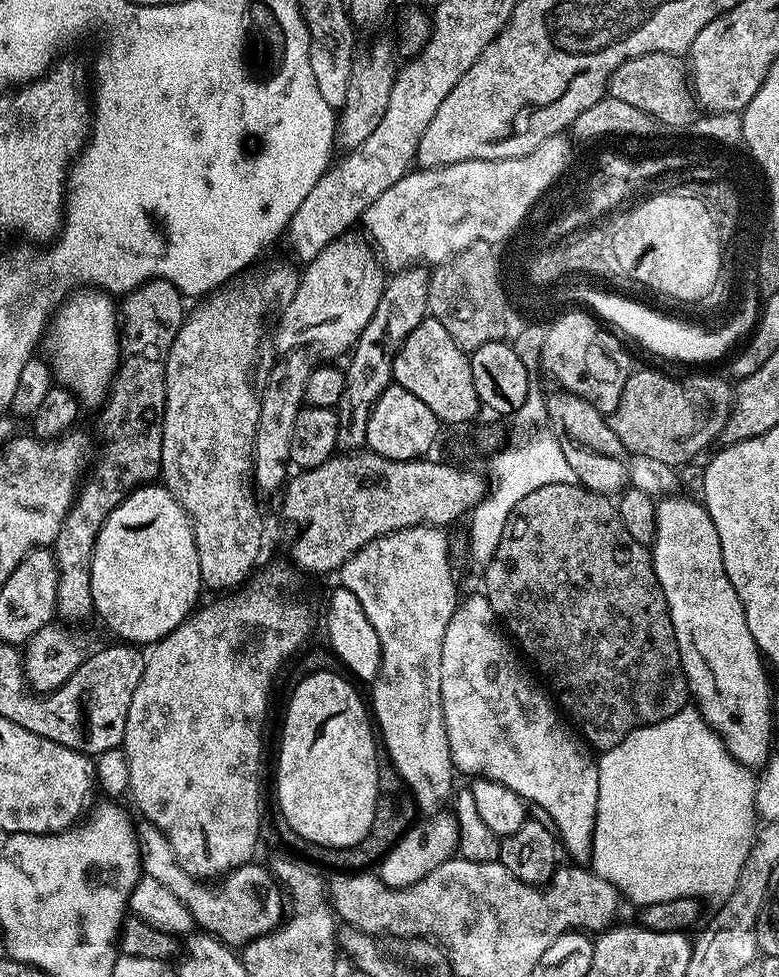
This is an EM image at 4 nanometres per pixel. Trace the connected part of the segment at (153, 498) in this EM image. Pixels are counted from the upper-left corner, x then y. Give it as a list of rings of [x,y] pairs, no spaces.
[[[159,483],[143,485],[133,489],[127,497],[102,522],[96,534],[96,540],[92,546],[92,561],[90,562],[90,594],[92,595],[92,607],[95,615],[100,615],[104,619],[104,624],[113,632],[113,637],[127,642],[133,646],[147,646],[156,640],[162,639],[166,634],[173,632],[182,621],[187,620],[190,613],[197,607],[196,599],[200,596],[202,581],[198,570],[198,546],[194,542],[192,533],[192,522],[188,518],[187,512],[170,493],[168,489]]]

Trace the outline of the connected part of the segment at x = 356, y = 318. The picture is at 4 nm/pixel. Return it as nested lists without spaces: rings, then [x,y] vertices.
[[[344,238],[332,241],[315,258],[303,265],[298,290],[294,298],[283,305],[284,317],[280,320],[280,333],[276,336],[278,343],[292,348],[288,350],[299,349],[296,348],[299,344],[325,344],[332,352],[347,353],[362,334],[366,322],[370,322],[386,280],[385,277],[380,277],[380,272],[376,269],[375,262],[368,257],[366,249],[359,248],[356,244],[347,244],[346,241]]]

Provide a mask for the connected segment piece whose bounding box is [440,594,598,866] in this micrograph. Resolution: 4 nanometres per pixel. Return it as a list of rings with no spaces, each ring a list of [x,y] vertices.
[[[476,594],[476,596],[468,596],[465,598],[465,600],[463,597],[463,600],[460,603],[457,603],[456,609],[454,610],[454,614],[452,615],[452,617],[450,618],[450,622],[446,626],[446,638],[442,638],[442,670],[440,671],[440,693],[442,694],[442,710],[444,711],[444,725],[446,726],[446,730],[448,731],[448,741],[450,742],[450,754],[452,755],[452,763],[454,765],[455,771],[457,773],[460,773],[460,772],[476,772],[476,773],[472,773],[472,774],[480,773],[483,777],[486,777],[489,780],[496,780],[502,786],[506,786],[510,790],[514,790],[514,794],[518,794],[529,805],[537,804],[537,806],[540,807],[541,810],[545,812],[545,814],[543,813],[543,815],[545,817],[547,817],[547,819],[549,821],[551,821],[551,823],[554,825],[555,835],[558,837],[559,843],[562,845],[563,851],[565,848],[565,850],[568,851],[569,854],[572,855],[574,859],[576,859],[573,861],[575,861],[575,863],[577,865],[580,865],[580,866],[587,865],[589,863],[589,861],[591,861],[591,859],[592,859],[592,834],[594,832],[594,822],[596,821],[596,811],[598,810],[598,760],[597,760],[597,757],[595,755],[593,755],[593,753],[590,751],[589,745],[587,743],[585,743],[585,741],[583,739],[581,739],[581,737],[579,735],[577,735],[577,733],[575,731],[573,731],[573,729],[571,727],[569,727],[569,725],[567,723],[565,723],[566,725],[564,725],[563,722],[560,721],[561,713],[559,711],[557,711],[557,709],[554,707],[553,701],[550,699],[549,693],[547,691],[545,691],[545,689],[543,687],[540,687],[541,688],[540,689],[540,688],[535,688],[535,686],[532,685],[531,678],[528,677],[526,673],[524,673],[524,668],[522,665],[520,665],[521,657],[518,655],[517,649],[515,647],[513,647],[513,645],[510,643],[509,637],[507,635],[505,635],[505,633],[502,631],[501,625],[498,623],[497,616],[494,615],[494,613],[492,613],[491,610],[492,610],[492,607],[490,606],[490,602],[482,594]]]

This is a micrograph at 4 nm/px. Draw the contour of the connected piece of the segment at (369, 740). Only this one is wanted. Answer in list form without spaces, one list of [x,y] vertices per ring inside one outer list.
[[[317,670],[295,681],[296,689],[288,700],[284,729],[280,732],[280,757],[276,760],[278,810],[294,834],[301,836],[307,844],[323,848],[349,848],[362,842],[374,822],[376,802],[382,795],[380,764],[376,761],[378,740],[370,719],[370,708],[365,697],[363,700],[356,693],[357,685],[348,680],[343,680],[336,672]]]

